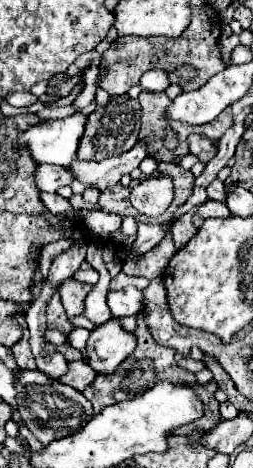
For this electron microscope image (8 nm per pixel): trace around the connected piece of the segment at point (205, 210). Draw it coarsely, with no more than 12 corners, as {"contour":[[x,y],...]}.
{"contour":[[206,201],[194,213],[194,225],[200,227],[208,217],[228,217],[224,203]]}

